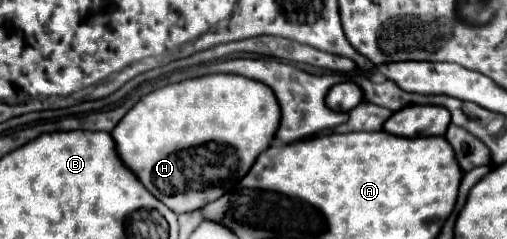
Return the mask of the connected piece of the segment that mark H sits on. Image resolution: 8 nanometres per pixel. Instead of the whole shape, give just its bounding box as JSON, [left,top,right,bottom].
[112,74,280,214]

